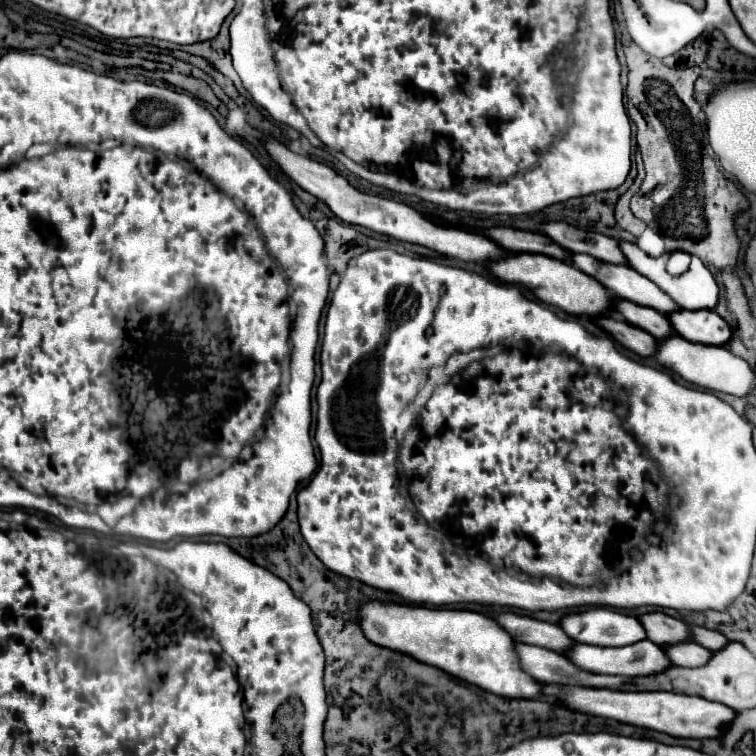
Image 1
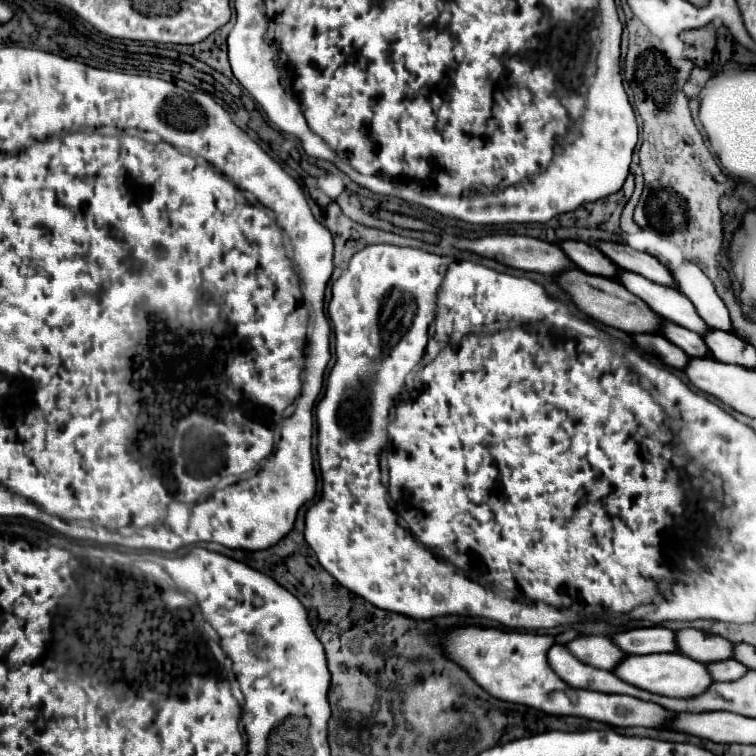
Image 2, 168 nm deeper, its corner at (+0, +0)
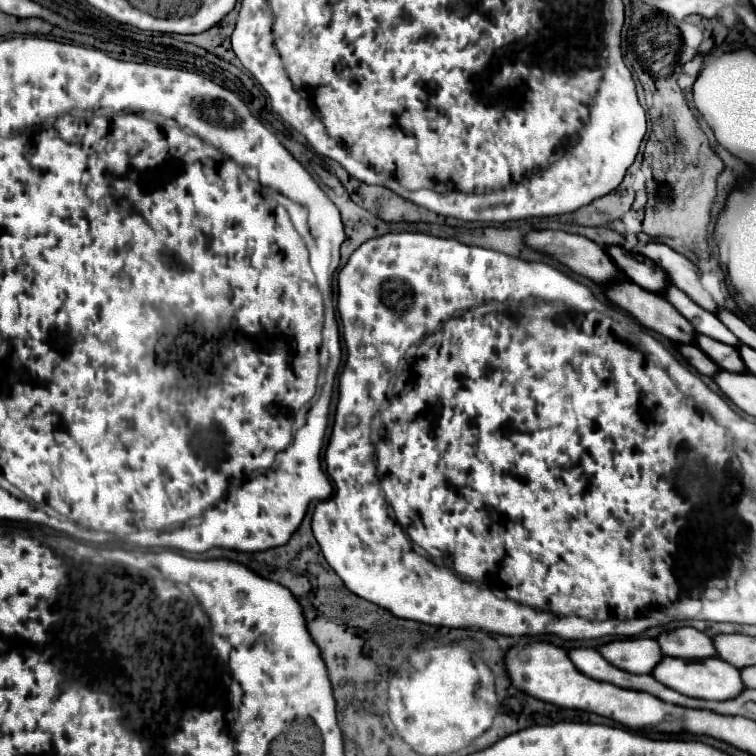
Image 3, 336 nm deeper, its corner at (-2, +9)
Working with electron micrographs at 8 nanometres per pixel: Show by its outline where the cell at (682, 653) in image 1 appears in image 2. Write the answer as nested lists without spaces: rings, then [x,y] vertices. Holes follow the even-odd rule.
[[[738,660],[714,662],[714,664],[708,664],[708,670],[714,676],[714,680],[738,680],[738,676],[742,676],[742,672],[748,672],[748,668],[744,664],[740,664]]]

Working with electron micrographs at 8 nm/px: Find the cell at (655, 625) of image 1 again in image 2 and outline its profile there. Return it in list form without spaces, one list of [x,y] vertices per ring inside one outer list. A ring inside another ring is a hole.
[[[686,628],[676,632],[676,638],[678,638],[680,652],[702,664],[734,658],[734,644],[722,636]]]

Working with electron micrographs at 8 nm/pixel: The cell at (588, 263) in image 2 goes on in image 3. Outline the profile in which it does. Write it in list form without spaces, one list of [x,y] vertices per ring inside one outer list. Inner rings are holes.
[[[618,245],[604,247],[604,251],[608,253],[608,257],[612,257],[616,267],[630,281],[634,281],[636,285],[640,285],[646,291],[662,293],[664,287],[670,283],[668,277],[664,275],[664,271],[660,271],[660,267],[656,267],[656,263],[652,263],[650,259],[644,259],[640,253],[634,253],[634,251],[630,253]]]

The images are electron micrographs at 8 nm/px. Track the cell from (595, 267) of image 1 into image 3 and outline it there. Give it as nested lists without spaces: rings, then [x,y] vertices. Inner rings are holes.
[[[668,285],[664,289],[664,297],[668,299],[668,303],[672,303],[694,325],[694,329],[698,333],[708,335],[708,337],[712,337],[716,341],[728,343],[732,347],[740,345],[740,339],[736,339],[736,335],[732,331],[728,331],[728,327],[724,327],[720,323],[720,319],[716,319],[714,313],[704,311],[700,305],[692,303],[692,299],[688,299],[676,285]]]

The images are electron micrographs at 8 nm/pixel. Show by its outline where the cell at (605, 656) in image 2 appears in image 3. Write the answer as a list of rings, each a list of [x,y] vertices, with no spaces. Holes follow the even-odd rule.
[[[616,639],[598,647],[598,653],[612,665],[630,673],[650,673],[662,653],[654,639]]]

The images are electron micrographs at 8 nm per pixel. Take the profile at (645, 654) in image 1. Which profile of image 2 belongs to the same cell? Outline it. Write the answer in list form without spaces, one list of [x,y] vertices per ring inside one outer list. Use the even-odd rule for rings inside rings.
[[[648,654],[648,656],[626,656],[618,668],[614,670],[616,676],[620,676],[624,682],[644,688],[654,694],[670,696],[670,698],[690,698],[690,696],[700,696],[714,684],[714,678],[710,672],[706,672],[706,664],[696,662],[684,654]]]

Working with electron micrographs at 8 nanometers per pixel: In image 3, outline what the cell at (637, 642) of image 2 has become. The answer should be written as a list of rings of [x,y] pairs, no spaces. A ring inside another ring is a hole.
[[[678,627],[668,633],[660,633],[656,641],[660,645],[660,651],[672,657],[706,659],[716,655],[712,647],[712,639],[694,627]]]

